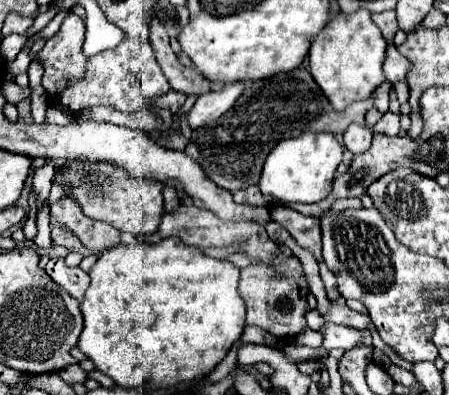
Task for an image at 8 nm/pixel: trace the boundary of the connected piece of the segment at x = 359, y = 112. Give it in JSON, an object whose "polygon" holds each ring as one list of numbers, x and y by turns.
{"polygon":[[296,68,286,74,256,80,252,82,252,86,250,82,246,82,244,92,230,108,230,112,226,112,216,122,194,130,184,152,198,162,198,166,216,186,236,192,258,184,262,164,278,142,286,138,296,138,302,132,344,134,352,122,366,126,364,114,370,108,372,98,364,102,354,102,344,112,332,110,330,102,324,98,310,72,304,68]]}

